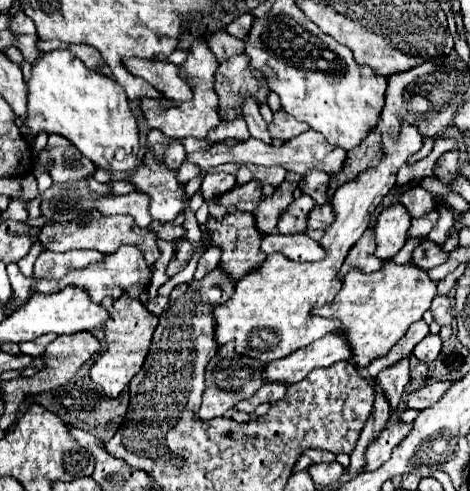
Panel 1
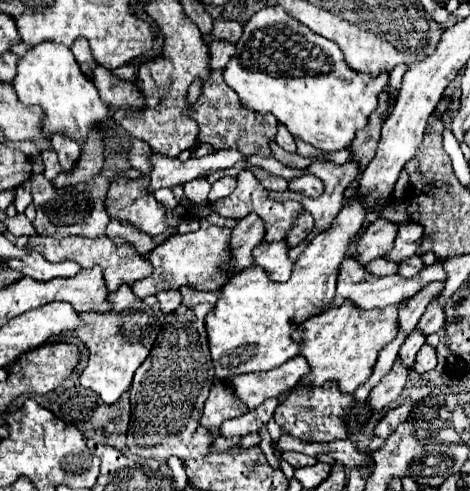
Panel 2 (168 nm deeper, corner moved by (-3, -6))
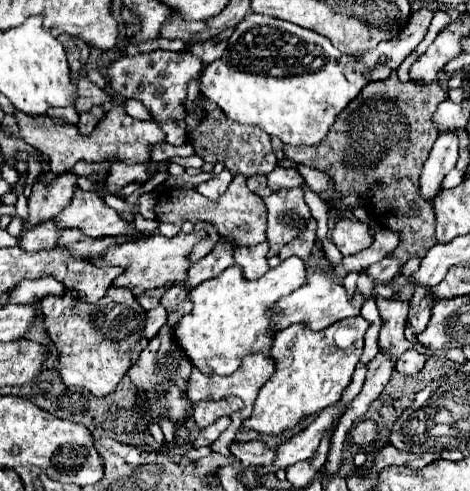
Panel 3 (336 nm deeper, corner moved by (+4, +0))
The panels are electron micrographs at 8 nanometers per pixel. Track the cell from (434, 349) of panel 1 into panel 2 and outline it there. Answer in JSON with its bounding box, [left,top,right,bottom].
[412,344,436,374]

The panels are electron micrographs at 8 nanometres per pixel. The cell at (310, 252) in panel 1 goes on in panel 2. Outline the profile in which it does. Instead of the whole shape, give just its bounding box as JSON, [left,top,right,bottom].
[252,242,294,282]

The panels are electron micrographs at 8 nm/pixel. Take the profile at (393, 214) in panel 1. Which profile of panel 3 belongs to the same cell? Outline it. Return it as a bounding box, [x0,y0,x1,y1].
[331,218,373,256]

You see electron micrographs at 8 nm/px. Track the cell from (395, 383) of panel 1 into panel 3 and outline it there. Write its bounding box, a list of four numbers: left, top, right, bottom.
[407,288,433,334]

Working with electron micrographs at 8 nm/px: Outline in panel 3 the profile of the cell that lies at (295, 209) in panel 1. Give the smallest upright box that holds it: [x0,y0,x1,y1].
[155,174,265,246]

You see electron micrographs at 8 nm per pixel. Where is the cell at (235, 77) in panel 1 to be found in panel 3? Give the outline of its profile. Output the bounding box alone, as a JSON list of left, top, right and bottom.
[185,96,277,178]

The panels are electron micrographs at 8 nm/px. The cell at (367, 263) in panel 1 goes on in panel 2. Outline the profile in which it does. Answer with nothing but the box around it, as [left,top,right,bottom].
[328,258,448,310]

